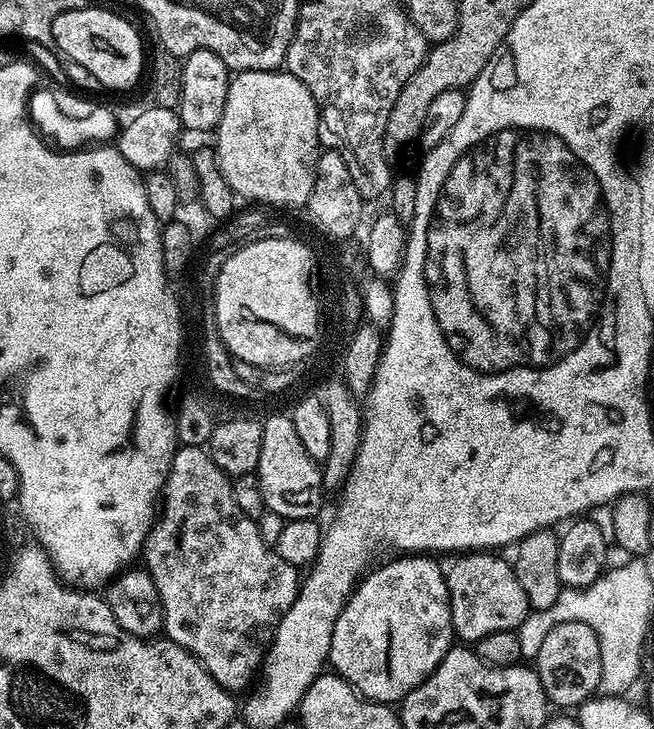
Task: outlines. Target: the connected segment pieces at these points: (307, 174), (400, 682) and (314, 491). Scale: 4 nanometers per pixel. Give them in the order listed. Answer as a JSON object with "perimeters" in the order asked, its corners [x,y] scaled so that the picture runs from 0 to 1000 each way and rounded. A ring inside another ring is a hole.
{"perimeters":[[[[437,96],[359,100],[349,112],[346,151],[339,151],[336,171],[327,178],[329,187],[330,198],[327,196],[327,207],[330,210],[330,219],[336,225],[336,232],[346,244],[346,250],[352,250],[352,255],[361,262],[362,270],[373,273],[375,269],[379,274],[399,274],[404,280],[469,281],[474,272],[474,261],[480,255],[480,244],[483,243],[483,224],[492,207],[492,199],[489,199],[492,171],[489,169],[489,150],[483,147],[483,136],[474,129],[474,123],[468,118],[462,118],[462,112],[456,112],[456,107],[450,107]]],[[[618,760],[599,767],[606,768],[564,783],[544,802],[523,842],[517,842],[517,853],[511,853],[502,898],[514,926],[531,933],[557,959],[595,968],[635,947],[694,883],[680,781],[648,760]]],[[[445,569],[402,572],[401,580],[401,623],[394,628],[390,652],[404,679],[405,698],[436,713],[488,709],[498,682],[492,642],[479,626],[468,623],[468,612],[462,612],[450,590]]]]}

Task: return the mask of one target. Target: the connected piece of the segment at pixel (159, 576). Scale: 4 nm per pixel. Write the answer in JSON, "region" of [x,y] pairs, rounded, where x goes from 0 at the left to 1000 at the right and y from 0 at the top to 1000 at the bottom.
{"region":[[[271,613],[263,638],[257,646],[257,654],[251,663],[248,695],[243,698],[242,712],[234,717],[232,726],[226,730],[226,737],[220,741],[217,774],[235,793],[235,804],[242,804],[242,815],[251,838],[249,871],[272,886],[278,886],[291,898],[300,901],[307,914],[324,926],[327,936],[333,936],[347,949],[367,952],[367,948],[379,937],[384,940],[399,920],[404,898],[410,894],[410,885],[414,883],[416,875],[422,870],[422,860],[428,857],[437,837],[443,837],[443,831],[453,824],[453,816],[459,813],[462,790],[450,775],[437,771],[425,761],[417,748],[401,743],[396,717],[387,709],[370,705],[370,700],[364,700],[364,689],[358,689],[355,658],[329,636],[323,623],[310,613]]]}

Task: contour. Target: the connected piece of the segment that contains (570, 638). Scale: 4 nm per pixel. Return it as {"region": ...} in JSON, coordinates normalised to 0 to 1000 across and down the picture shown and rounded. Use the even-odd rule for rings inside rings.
{"region":[[[859,853],[835,870],[817,907],[817,919],[838,953],[839,967],[875,974],[913,948],[920,925],[920,901],[914,875],[896,853]]]}

